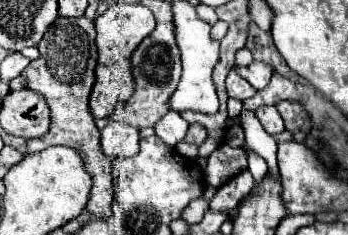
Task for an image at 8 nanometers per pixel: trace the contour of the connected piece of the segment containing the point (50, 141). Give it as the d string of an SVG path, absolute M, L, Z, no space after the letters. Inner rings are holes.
M82 16L74 20L58 18L42 36L40 40L40 58L32 60L22 76L26 78L26 88L32 92L38 92L44 96L48 108L50 108L50 130L46 136L40 138L28 138L26 148L28 152L40 152L46 146L64 144L72 146L82 152L86 160L86 170L92 174L94 184L88 200L88 210L92 214L110 216L112 214L112 160L102 152L100 148L100 130L94 124L94 116L90 112L90 88L96 80L96 64L98 64L98 50L96 50L96 28L94 20ZM48 52L54 52L54 74L48 66Z

